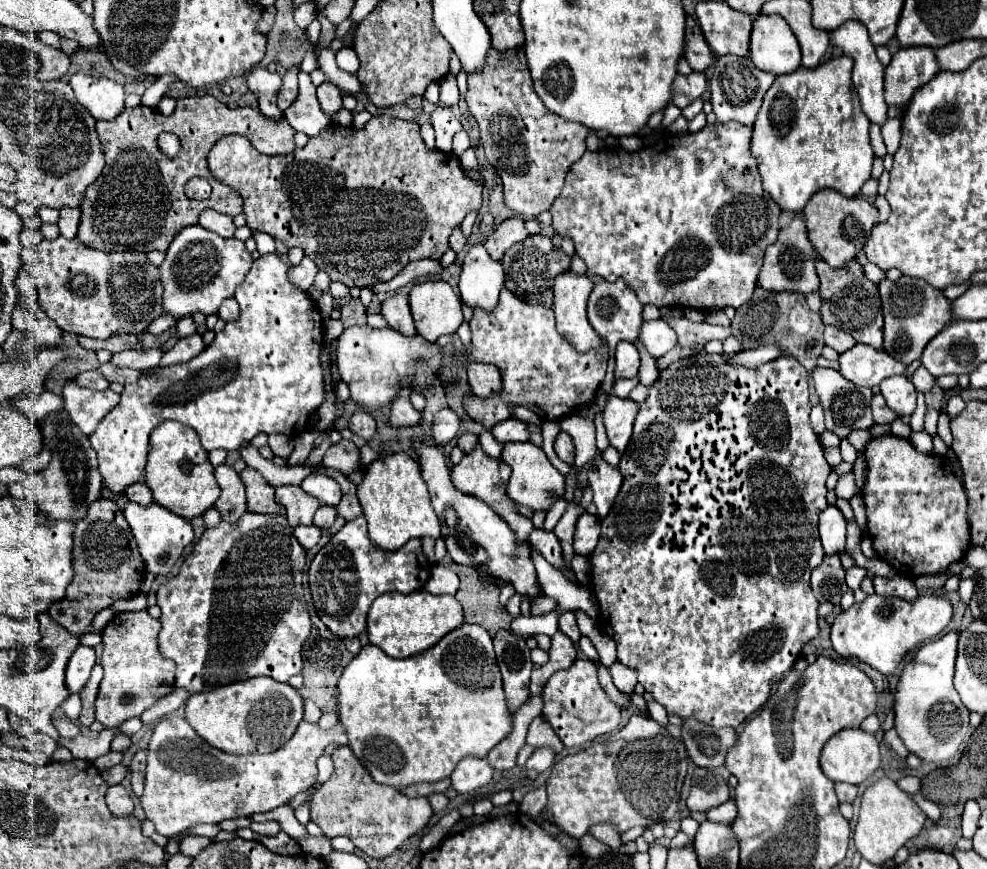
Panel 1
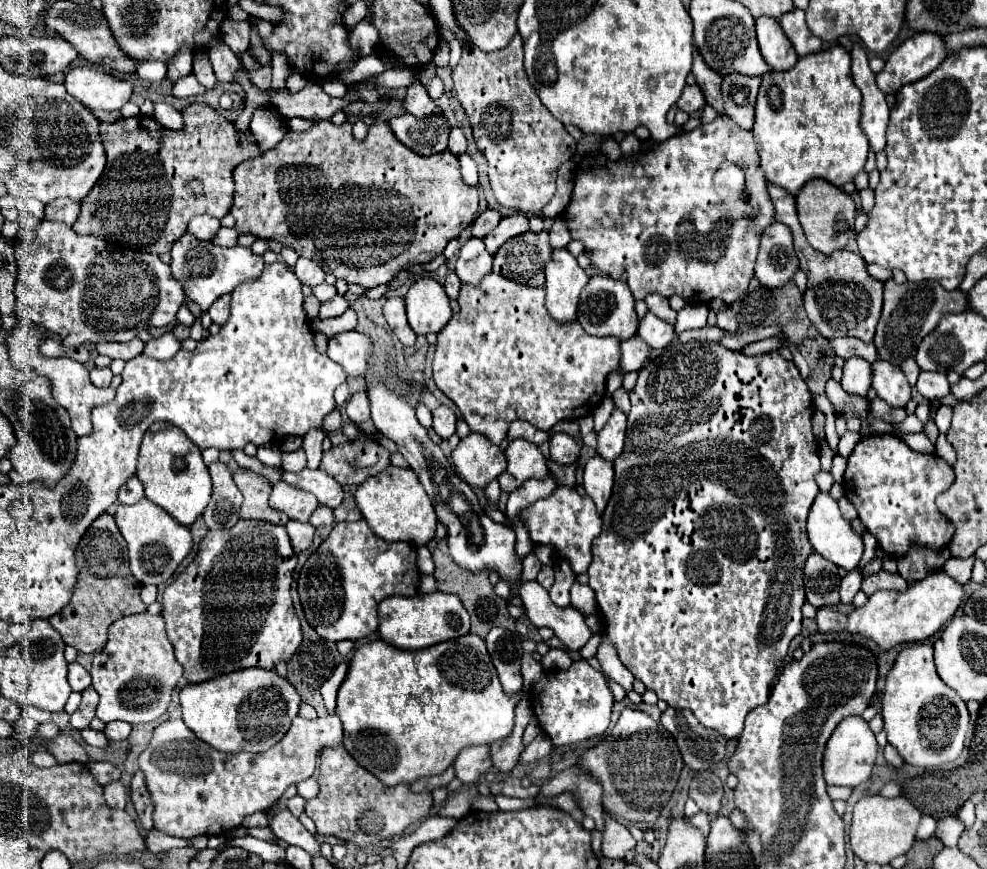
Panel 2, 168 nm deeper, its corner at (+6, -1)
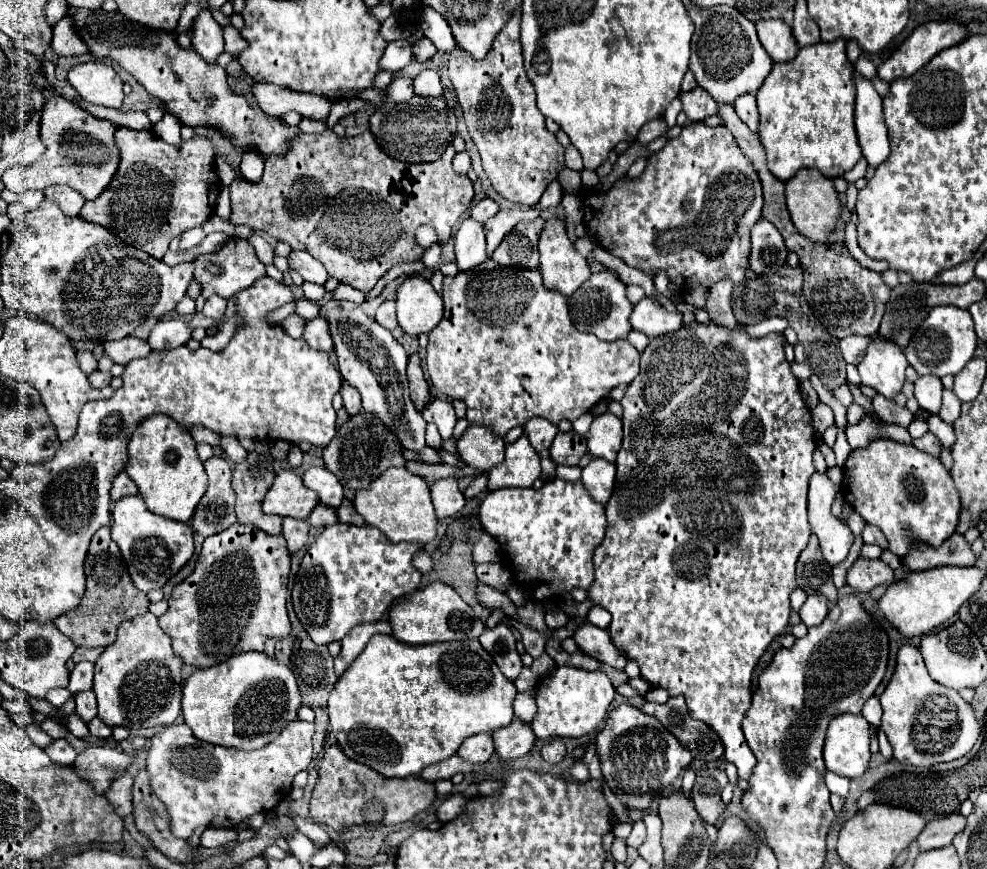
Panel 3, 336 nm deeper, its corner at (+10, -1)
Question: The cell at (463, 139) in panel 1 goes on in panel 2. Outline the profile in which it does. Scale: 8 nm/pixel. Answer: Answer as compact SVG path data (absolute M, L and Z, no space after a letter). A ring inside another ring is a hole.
M454 127L454 129L450 131L450 145L448 145L448 149L450 149L454 155L466 153L466 137L464 137L464 133L462 133L460 127Z

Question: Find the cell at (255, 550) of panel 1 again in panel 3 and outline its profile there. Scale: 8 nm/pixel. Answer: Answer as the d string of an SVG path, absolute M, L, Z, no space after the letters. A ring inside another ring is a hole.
M234 523L222 533L206 537L194 571L172 589L168 611L160 617L160 627L172 639L172 649L182 659L182 663L196 669L214 667L238 653L264 651L266 639L286 639L292 631L286 613L288 575L290 553L282 535L270 535L254 525Z

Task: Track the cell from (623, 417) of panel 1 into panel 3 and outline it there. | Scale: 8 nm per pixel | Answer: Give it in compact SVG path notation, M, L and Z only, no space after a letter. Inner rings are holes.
M610 411L594 417L586 441L592 457L600 457L614 463L622 447L622 421Z

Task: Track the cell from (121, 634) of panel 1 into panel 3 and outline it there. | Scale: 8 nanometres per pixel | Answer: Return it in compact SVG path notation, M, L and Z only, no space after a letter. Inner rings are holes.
M152 613L120 623L116 641L108 645L96 661L94 693L98 697L98 717L110 725L156 727L172 725L180 715L182 661L174 655L170 637L160 629Z

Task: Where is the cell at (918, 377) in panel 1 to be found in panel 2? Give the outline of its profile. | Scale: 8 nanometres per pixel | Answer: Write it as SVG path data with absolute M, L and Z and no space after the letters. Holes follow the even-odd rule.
M922 371L918 377L918 383L916 383L916 389L928 401L942 399L950 393L950 385L948 385L946 375L934 373L934 371Z

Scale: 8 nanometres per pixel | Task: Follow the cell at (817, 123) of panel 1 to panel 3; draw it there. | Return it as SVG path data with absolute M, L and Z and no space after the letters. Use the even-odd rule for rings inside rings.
M844 39L832 43L820 41L818 45L802 47L794 61L774 63L770 75L764 79L762 87L756 93L760 111L758 137L766 151L770 173L780 181L788 181L796 171L804 167L818 169L828 179L840 177L850 171L862 157L862 149L858 145L854 129L854 97L856 89L852 83L852 63L846 59Z

